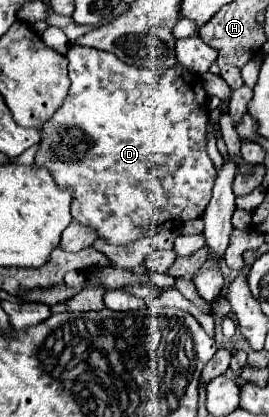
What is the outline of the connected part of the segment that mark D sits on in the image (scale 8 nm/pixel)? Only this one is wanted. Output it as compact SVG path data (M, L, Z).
M70 47L66 53L68 77L72 81L62 107L42 125L36 167L48 169L60 189L72 189L72 217L84 227L92 227L110 245L130 245L142 237L152 237L162 229L180 229L188 219L204 213L216 169L206 153L206 91L202 77L182 65L170 69L148 69L122 63L116 55Z

